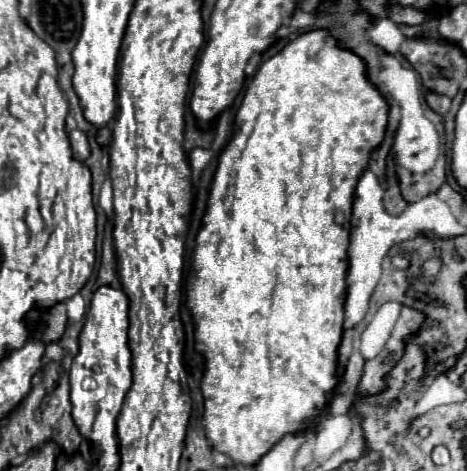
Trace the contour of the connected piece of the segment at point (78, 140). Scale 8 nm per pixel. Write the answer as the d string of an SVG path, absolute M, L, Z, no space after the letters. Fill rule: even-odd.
M75 129L75 131L69 133L69 139L71 139L71 147L73 147L73 155L75 155L75 159L85 161L85 159L91 155L89 141L87 141L87 133L81 131L81 129Z

